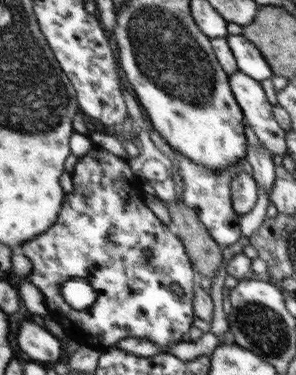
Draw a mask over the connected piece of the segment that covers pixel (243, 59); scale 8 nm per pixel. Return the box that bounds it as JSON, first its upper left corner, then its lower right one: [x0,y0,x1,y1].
[225,35,272,82]

